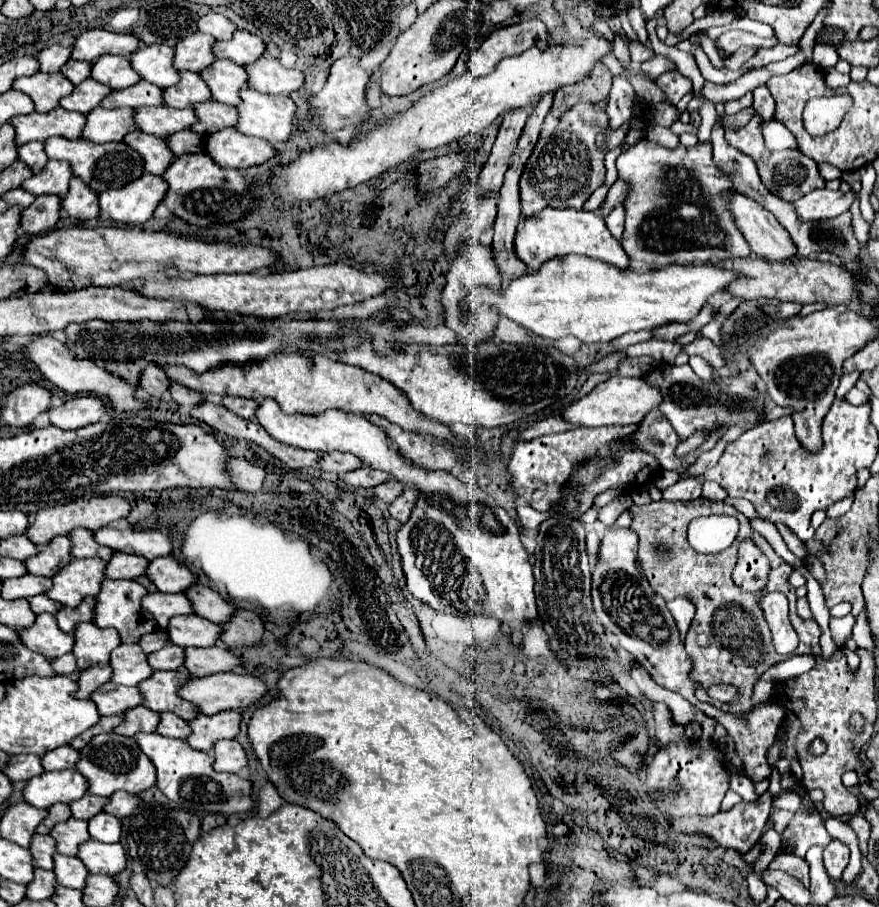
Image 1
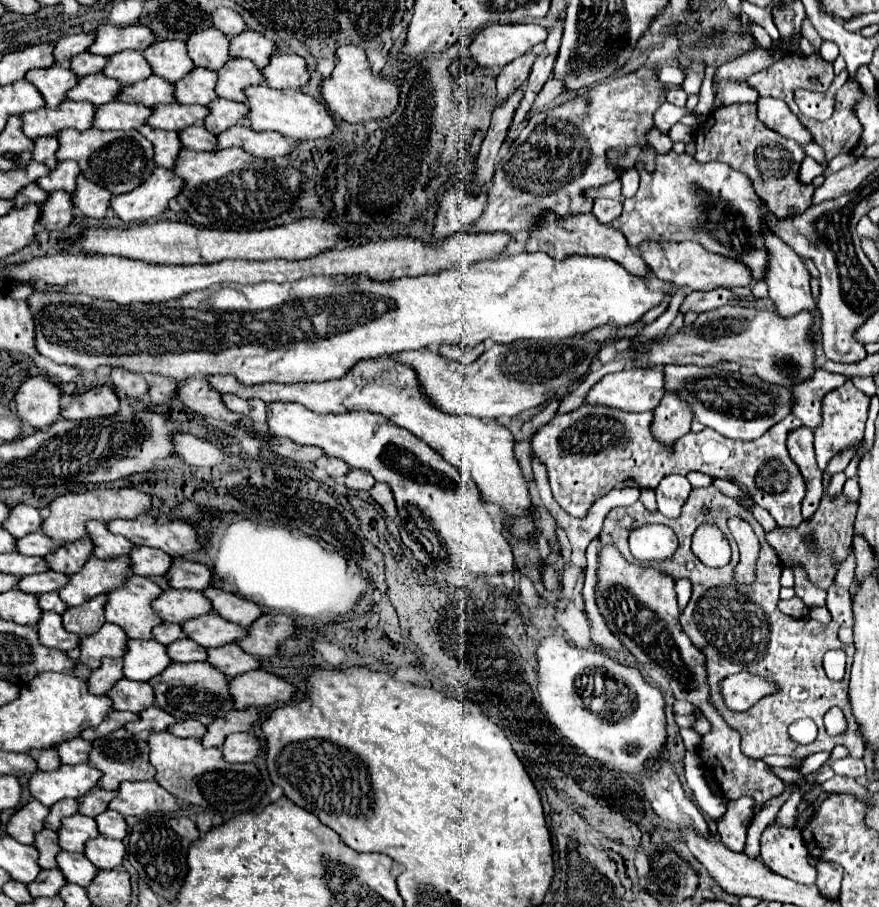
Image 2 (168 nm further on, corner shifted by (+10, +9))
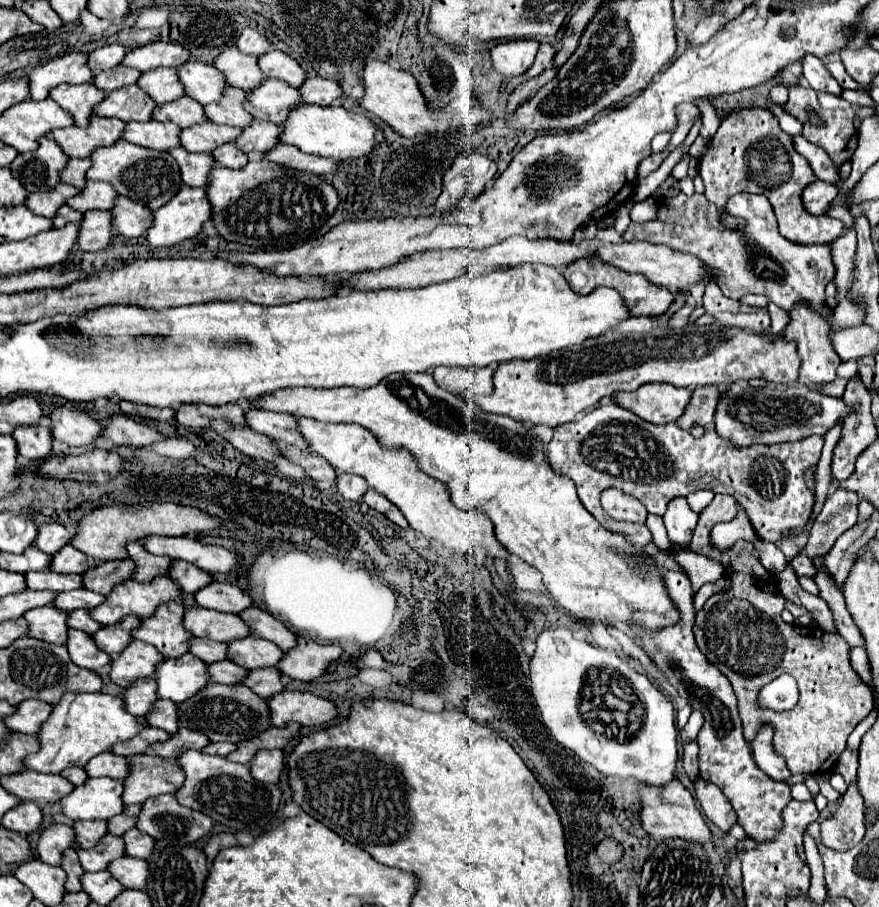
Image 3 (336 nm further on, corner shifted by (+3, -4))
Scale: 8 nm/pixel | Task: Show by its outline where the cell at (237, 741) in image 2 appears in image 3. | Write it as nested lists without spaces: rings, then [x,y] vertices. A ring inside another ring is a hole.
[[[263,749],[251,761],[251,775],[263,783],[277,785],[283,769],[285,769],[285,763],[283,763],[283,751],[281,749],[271,749],[271,751]]]

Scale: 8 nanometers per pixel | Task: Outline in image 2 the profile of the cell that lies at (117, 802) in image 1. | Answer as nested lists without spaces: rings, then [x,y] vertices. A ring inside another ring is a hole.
[[[122,782],[118,796],[108,804],[108,808],[122,816],[140,816],[158,810],[178,810],[180,806],[176,798],[156,782]]]

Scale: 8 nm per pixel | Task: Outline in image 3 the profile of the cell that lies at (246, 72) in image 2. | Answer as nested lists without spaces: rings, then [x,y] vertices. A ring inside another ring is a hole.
[[[267,79],[259,89],[255,89],[255,93],[247,93],[247,109],[251,109],[251,115],[277,125],[281,121],[285,123],[289,111],[301,103],[299,89],[279,79]]]

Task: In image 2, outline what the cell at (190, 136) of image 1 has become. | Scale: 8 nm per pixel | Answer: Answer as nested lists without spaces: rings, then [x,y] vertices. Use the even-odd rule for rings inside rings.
[[[194,124],[192,128],[184,128],[178,132],[178,138],[184,148],[192,150],[216,150],[216,136],[208,132],[204,126]]]

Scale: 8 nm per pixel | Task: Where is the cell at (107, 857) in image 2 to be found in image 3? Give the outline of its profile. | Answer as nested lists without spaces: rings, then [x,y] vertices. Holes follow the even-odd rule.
[[[121,857],[115,859],[109,865],[109,871],[113,877],[125,887],[125,889],[143,889],[149,881],[149,865],[143,859],[137,857]]]

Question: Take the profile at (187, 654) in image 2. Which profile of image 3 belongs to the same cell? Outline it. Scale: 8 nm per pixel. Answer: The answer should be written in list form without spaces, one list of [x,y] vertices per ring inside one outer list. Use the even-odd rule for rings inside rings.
[[[219,661],[215,665],[211,665],[211,679],[215,683],[223,683],[223,685],[241,685],[243,679],[247,677],[249,669],[233,663],[233,661]]]

